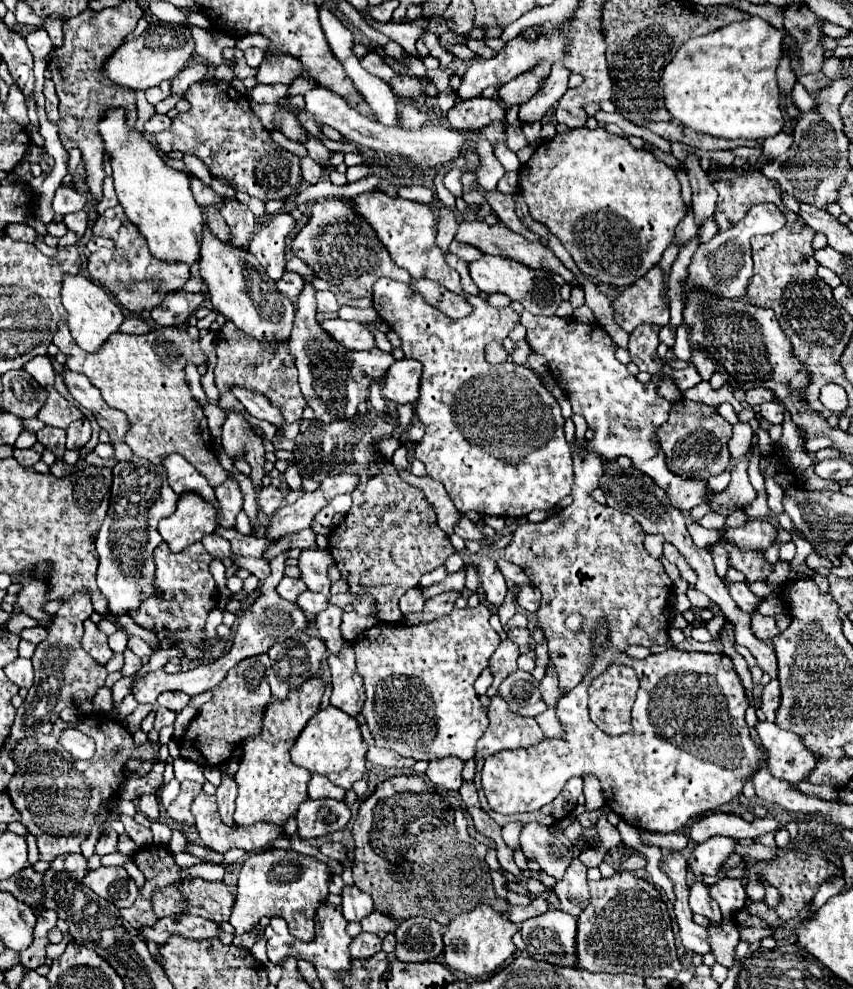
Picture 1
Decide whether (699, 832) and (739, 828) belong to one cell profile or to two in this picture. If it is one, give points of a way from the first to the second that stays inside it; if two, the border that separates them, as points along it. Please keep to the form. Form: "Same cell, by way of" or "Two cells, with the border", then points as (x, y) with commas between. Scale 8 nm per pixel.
Same cell, by way of (718, 822)

